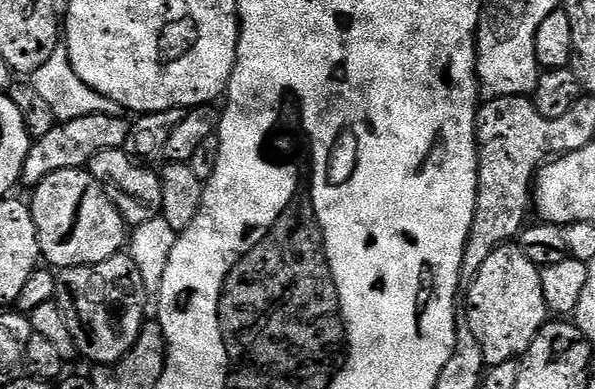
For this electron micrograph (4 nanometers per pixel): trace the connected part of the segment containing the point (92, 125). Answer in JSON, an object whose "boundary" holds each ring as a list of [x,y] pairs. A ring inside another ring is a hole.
{"boundary":[[[111,113],[77,117],[76,120],[60,122],[52,131],[47,131],[39,140],[32,142],[27,148],[27,156],[23,162],[22,182],[33,189],[45,177],[65,169],[86,168],[90,159],[102,150],[122,148],[128,132],[128,120],[118,119]]]}

